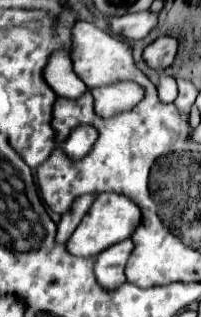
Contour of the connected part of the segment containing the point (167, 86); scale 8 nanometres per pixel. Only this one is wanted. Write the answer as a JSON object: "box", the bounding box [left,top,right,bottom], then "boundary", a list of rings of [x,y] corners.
{"box":[157,73,177,103],"boundary":[[[161,73],[159,75],[159,83],[157,83],[157,93],[159,93],[159,99],[163,103],[173,103],[175,97],[177,97],[177,85],[175,85],[175,79]]]}

